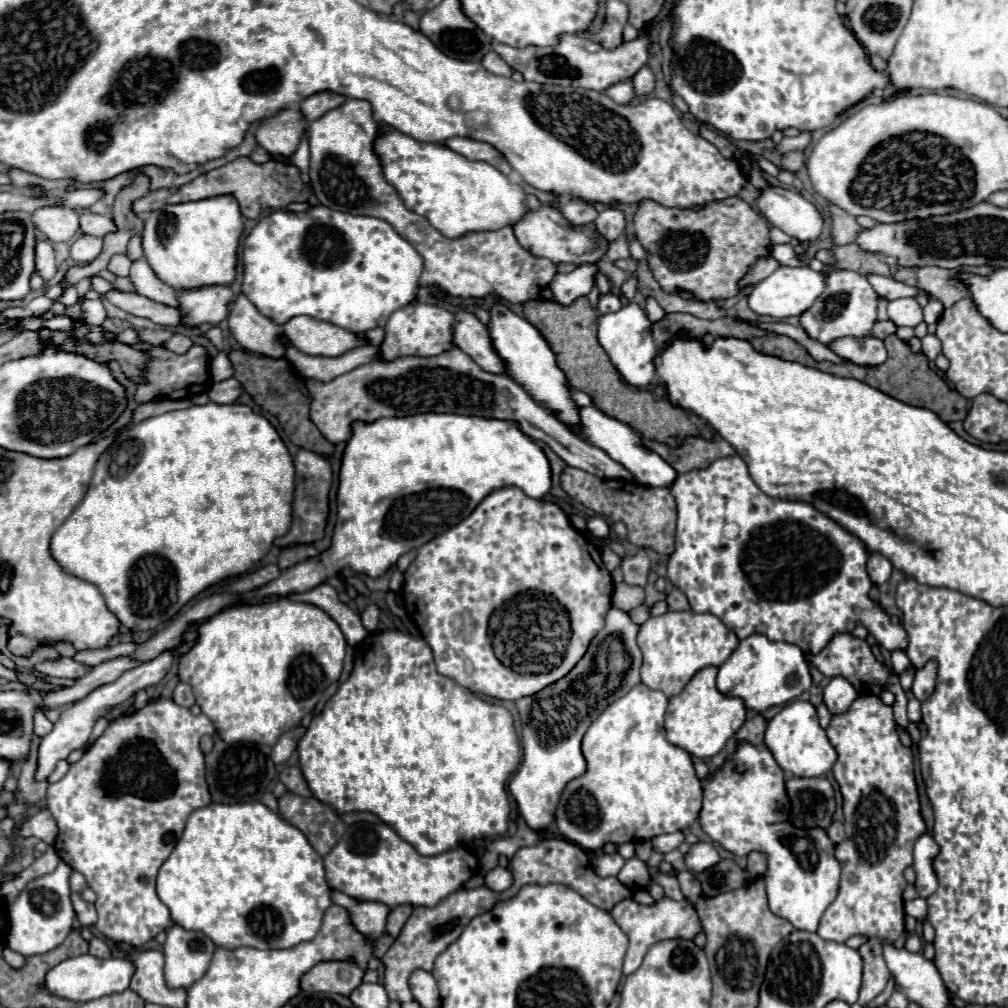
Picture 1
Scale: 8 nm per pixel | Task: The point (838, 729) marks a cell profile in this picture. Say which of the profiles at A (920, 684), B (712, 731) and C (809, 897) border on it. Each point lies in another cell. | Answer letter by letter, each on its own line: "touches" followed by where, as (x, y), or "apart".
A: apart
B: apart
C: touches (838, 887)

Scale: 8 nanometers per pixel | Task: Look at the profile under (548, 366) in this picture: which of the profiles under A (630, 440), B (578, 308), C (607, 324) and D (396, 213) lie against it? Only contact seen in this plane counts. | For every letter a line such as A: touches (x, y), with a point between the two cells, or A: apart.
A: touches (580, 419)
B: touches (550, 347)
C: apart
D: touches (505, 302)

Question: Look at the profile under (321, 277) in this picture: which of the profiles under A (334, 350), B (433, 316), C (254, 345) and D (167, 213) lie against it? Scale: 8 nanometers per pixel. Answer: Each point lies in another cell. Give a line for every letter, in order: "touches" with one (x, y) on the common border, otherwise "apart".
A: touches (323, 320)
B: touches (395, 311)
C: touches (259, 311)
D: touches (240, 246)

